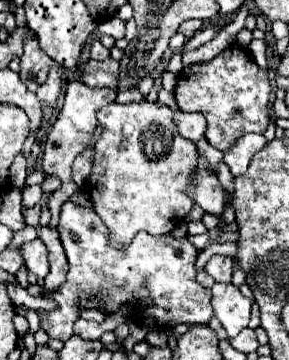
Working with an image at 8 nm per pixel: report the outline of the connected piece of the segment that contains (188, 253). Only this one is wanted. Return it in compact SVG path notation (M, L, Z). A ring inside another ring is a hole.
M64 203L62 211L60 211L60 239L62 245L66 249L68 255L68 263L70 263L70 271L66 275L66 281L52 293L42 291L40 297L50 299L58 305L58 309L54 311L38 311L40 313L40 327L46 331L46 335L50 339L58 339L58 341L66 341L72 337L72 325L74 321L80 317L80 311L84 309L98 309L104 315L112 315L116 311L120 311L122 307L130 307L132 319L154 319L156 325L160 327L176 327L180 323L184 325L206 325L212 317L212 305L210 305L210 291L200 287L196 283L196 257L198 251L196 247L186 239L186 237L172 237L172 235L164 235L164 237L152 237L146 231L140 231L130 245L122 247L122 249L114 249L108 245L110 239L110 231L108 227L102 223L102 219L96 215L96 211L92 207L82 207L82 205L74 205L74 203ZM152 299L152 305L146 305L146 301Z

